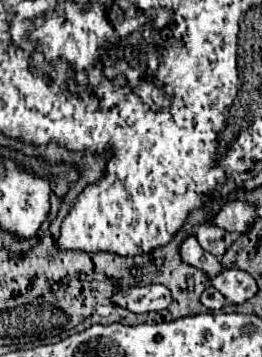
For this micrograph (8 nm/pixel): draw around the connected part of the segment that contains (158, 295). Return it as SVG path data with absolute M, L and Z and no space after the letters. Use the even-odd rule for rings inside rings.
M156 284L152 288L126 288L112 296L114 306L126 308L134 314L168 308L168 300L170 300L170 292L162 284Z

